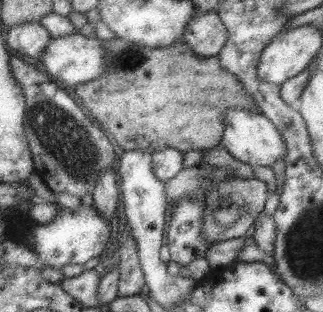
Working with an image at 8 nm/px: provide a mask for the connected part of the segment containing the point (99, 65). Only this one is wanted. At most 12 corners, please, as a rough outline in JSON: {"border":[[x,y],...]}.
{"border":[[52,38],[40,62],[50,76],[82,84],[104,74],[100,40]]}

